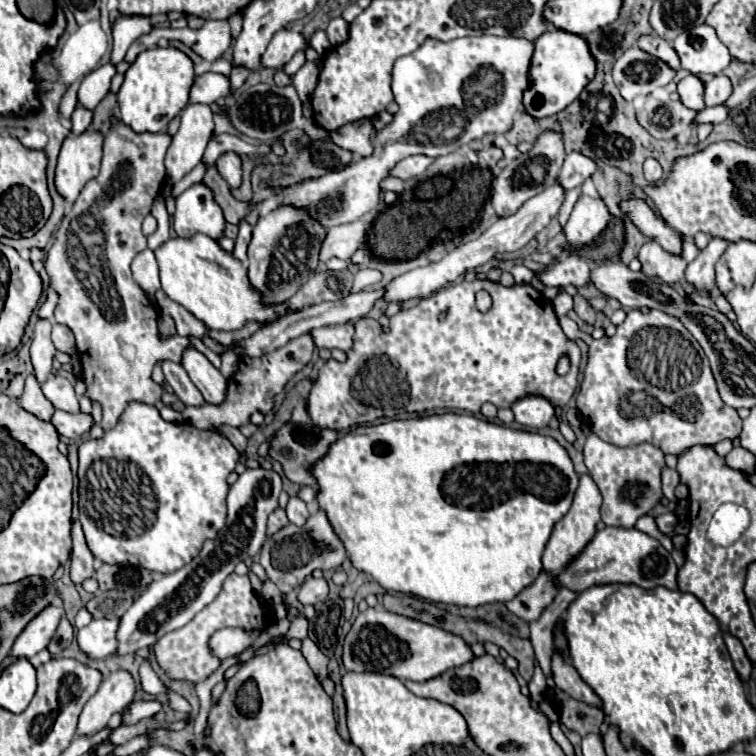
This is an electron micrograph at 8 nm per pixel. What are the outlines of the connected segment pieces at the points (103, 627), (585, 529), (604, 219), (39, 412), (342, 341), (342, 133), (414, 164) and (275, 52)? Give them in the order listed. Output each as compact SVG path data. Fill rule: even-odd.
M100 618L100 620L92 620L86 628L78 630L76 640L82 652L86 652L90 658L106 658L116 654L118 648L118 640L116 640L116 632L120 628L120 620L118 618Z
M582 474L580 476L580 486L576 490L574 504L572 504L572 510L554 526L552 536L550 536L550 540L546 544L546 550L544 550L544 556L542 556L544 572L548 572L554 578L554 582L556 582L558 574L562 570L566 570L568 564L574 558L578 558L580 552L588 546L588 542L594 538L596 522L600 522L600 504L602 504L602 496L600 496L598 486L592 482L592 478L588 474Z
M580 196L572 210L568 226L564 228L566 246L578 248L578 246L594 244L594 240L604 232L608 222L610 222L610 214L602 200Z
M32 374L26 378L26 386L24 386L24 394L20 398L20 406L24 410L28 410L30 414L36 414L36 418L40 418L44 422L50 422L54 412L56 412L52 402L42 394L40 384Z
M346 322L346 324L334 324L334 326L324 326L324 328L314 328L314 330L310 330L310 336L312 336L316 348L350 350L352 336L354 336L354 326L350 322Z
M370 120L356 122L356 126L344 126L344 130L336 130L336 134L330 134L332 140L358 156L372 156L374 146L370 142L372 136L372 124Z
M410 156L410 158L400 160L390 170L390 176L400 178L400 180L408 180L408 178L414 178L414 176L422 174L430 164L432 164L432 158L428 158L428 156Z
M284 28L284 30L276 32L272 42L268 44L268 50L262 56L262 66L280 70L286 62L292 60L292 56L298 50L306 50L306 48L308 48L308 38L302 32L292 32L288 28Z

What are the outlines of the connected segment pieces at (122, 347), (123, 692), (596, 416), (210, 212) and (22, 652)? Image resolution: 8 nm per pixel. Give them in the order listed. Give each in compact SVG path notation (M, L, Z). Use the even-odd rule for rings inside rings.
M112 120L112 130L104 140L100 174L84 186L74 202L74 210L64 216L56 232L56 242L46 258L46 272L54 290L60 294L54 320L68 326L76 336L84 366L82 380L88 388L86 396L102 404L104 414L100 426L104 430L112 430L118 424L130 402L156 404L162 388L150 378L154 364L158 360L180 364L182 352L192 348L192 342L182 336L160 338L158 310L136 284L130 270L134 256L146 248L142 220L150 214L152 202L166 178L164 154L170 142L172 138L166 132L136 134L128 126ZM82 216L92 216L96 222L88 222L88 218L84 222L72 222ZM104 222L116 222L116 226L104 226Z
M118 670L104 678L100 690L86 702L78 734L94 734L102 730L114 712L124 710L136 698L136 680L128 670Z
M632 310L616 328L614 336L604 336L600 340L584 336L584 340L588 344L588 362L576 402L586 426L604 442L616 446L650 442L664 454L684 454L692 446L714 446L720 440L736 440L740 436L742 420L738 412L722 402L708 356L678 318L660 310L650 310L646 314ZM656 400L662 404L660 414L656 414Z
M198 182L184 190L176 198L176 214L174 214L174 230L182 238L190 238L196 232L202 232L214 240L224 234L226 220L222 208L214 200L212 190Z
M48 606L48 610L42 610L20 634L20 638L12 646L12 658L32 658L40 650L44 650L62 618L64 610L60 606Z

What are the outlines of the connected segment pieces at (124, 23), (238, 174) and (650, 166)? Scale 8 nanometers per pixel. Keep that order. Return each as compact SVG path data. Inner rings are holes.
M122 16L112 26L114 36L114 48L112 48L112 64L118 64L124 60L126 50L134 40L138 40L144 34L152 32L152 24L148 16Z
M222 154L216 160L216 168L232 190L240 188L240 184L242 184L242 162L236 154Z
M646 160L644 162L644 176L646 176L646 180L650 182L650 184L656 184L656 182L660 182L660 178L662 178L662 168L660 168L660 164L656 162L656 160Z

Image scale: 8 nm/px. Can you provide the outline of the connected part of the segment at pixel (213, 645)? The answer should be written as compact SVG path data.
M222 628L210 636L210 652L224 660L230 656L238 656L248 646L252 646L260 638L262 630L242 630L242 628Z

